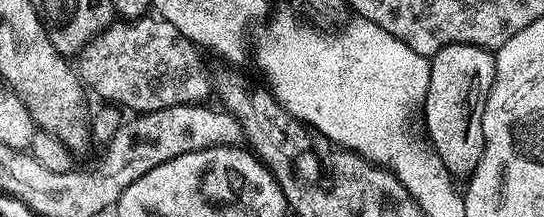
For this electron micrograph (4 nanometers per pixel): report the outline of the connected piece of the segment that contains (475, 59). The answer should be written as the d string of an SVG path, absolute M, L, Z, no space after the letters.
M447 45L430 59L430 83L422 100L424 129L432 140L431 152L442 159L446 171L456 179L467 179L482 159L482 111L496 78L496 59L477 45Z

